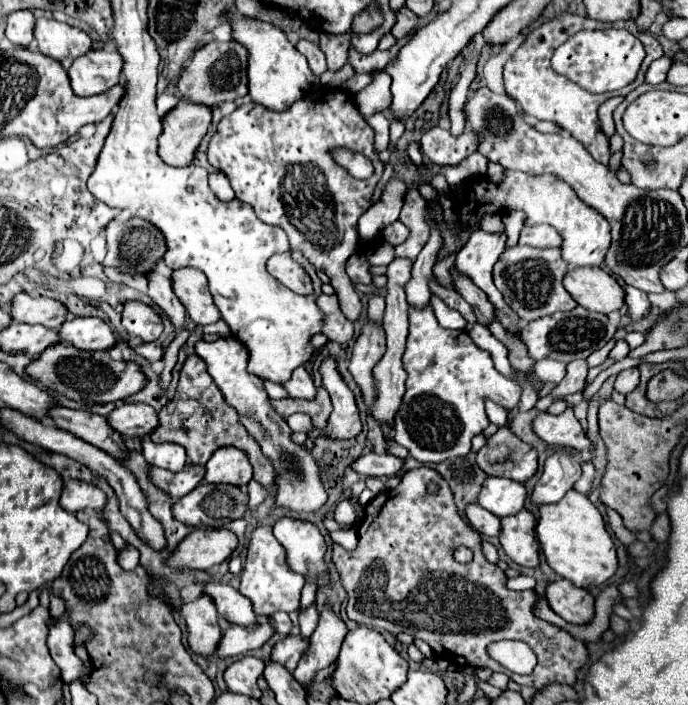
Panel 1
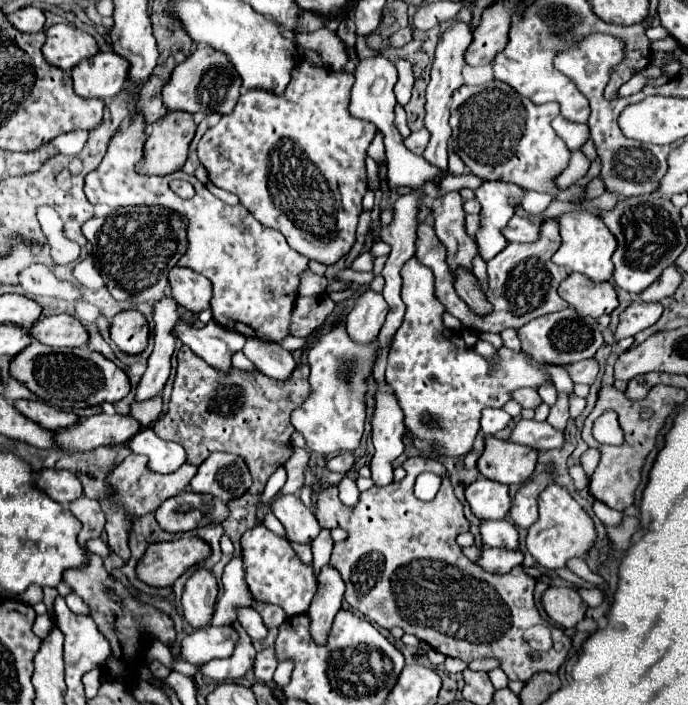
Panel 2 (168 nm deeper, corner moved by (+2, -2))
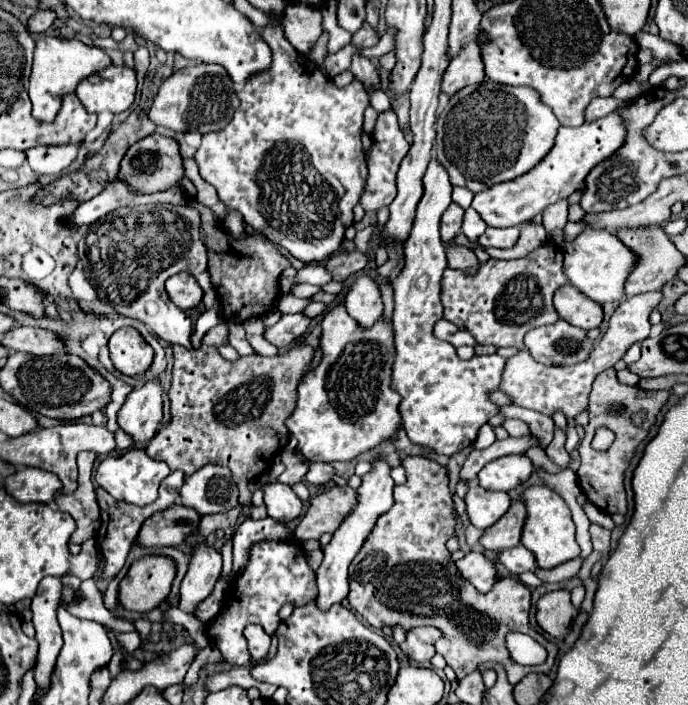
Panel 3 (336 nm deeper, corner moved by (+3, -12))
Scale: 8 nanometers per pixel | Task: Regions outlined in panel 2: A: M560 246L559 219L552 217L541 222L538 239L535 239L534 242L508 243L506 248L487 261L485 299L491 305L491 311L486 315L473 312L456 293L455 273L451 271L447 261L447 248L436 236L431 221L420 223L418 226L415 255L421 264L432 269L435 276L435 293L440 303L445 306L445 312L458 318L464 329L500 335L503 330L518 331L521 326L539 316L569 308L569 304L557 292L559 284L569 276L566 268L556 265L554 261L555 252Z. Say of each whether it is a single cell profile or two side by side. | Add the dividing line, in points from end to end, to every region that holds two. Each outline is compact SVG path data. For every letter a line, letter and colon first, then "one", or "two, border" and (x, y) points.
A: one

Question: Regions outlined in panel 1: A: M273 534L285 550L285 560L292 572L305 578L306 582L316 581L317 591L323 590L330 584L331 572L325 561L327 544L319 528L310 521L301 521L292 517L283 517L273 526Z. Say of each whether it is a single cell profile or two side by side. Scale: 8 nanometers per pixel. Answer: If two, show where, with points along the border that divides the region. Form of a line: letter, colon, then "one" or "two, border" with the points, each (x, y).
A: one

